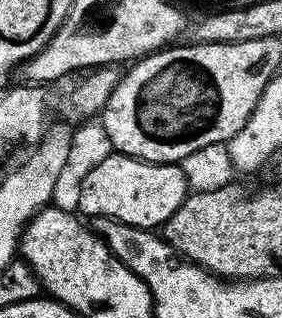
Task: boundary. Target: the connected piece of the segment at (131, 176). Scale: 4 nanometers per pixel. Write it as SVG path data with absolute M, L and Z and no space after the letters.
M113 153L95 165L81 182L78 211L84 217L117 219L131 227L160 229L188 194L190 188L180 165L147 163L144 159Z

